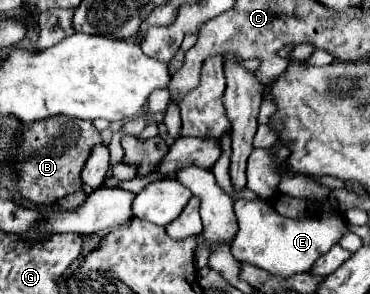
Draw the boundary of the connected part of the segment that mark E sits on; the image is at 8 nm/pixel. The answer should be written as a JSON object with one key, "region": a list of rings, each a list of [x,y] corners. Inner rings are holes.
{"region":[[[237,200],[235,214],[239,220],[239,232],[231,242],[231,252],[239,262],[247,262],[257,268],[265,268],[275,276],[293,276],[311,270],[313,262],[331,250],[339,238],[347,232],[343,216],[327,216],[323,220],[283,218],[273,210],[267,200]]]}

